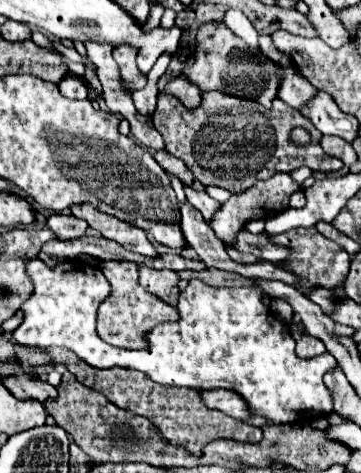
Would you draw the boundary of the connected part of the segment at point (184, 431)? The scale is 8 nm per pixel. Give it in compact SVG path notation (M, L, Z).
M62 347L46 349L54 357L56 363L64 363L68 371L86 387L100 391L108 401L118 405L120 409L132 411L134 415L146 417L152 421L152 425L158 427L162 439L166 439L170 445L184 447L190 455L202 455L202 447L208 445L214 439L234 439L234 441L248 441L248 443L258 443L262 439L260 427L246 425L238 419L232 419L224 413L218 413L214 409L206 409L202 405L202 399L198 397L198 391L194 389L180 389L180 387L164 387L154 381L150 381L144 373L132 371L132 369L90 369L84 361L78 361L74 353Z

